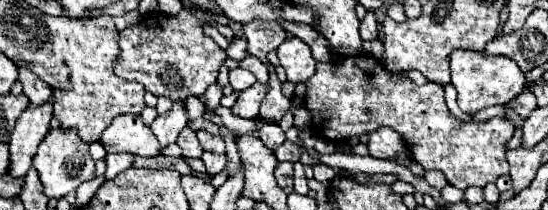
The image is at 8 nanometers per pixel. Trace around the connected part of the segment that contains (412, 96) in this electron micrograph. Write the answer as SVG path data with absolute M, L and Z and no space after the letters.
M361 54L355 58L339 58L339 62L327 62L317 64L317 72L311 80L307 80L307 96L305 96L305 108L311 114L311 128L315 134L329 142L343 142L351 136L361 136L377 130L379 126L389 126L395 132L403 136L407 142L415 162L419 162L425 170L441 170L447 178L447 182L455 188L469 188L479 186L485 188L485 184L495 182L499 176L509 174L509 164L505 160L505 146L513 138L515 126L507 118L491 118L487 122L463 122L455 118L443 98L443 86L435 82L427 82L423 86L413 84L411 80L393 82L391 72L381 66L375 58Z

